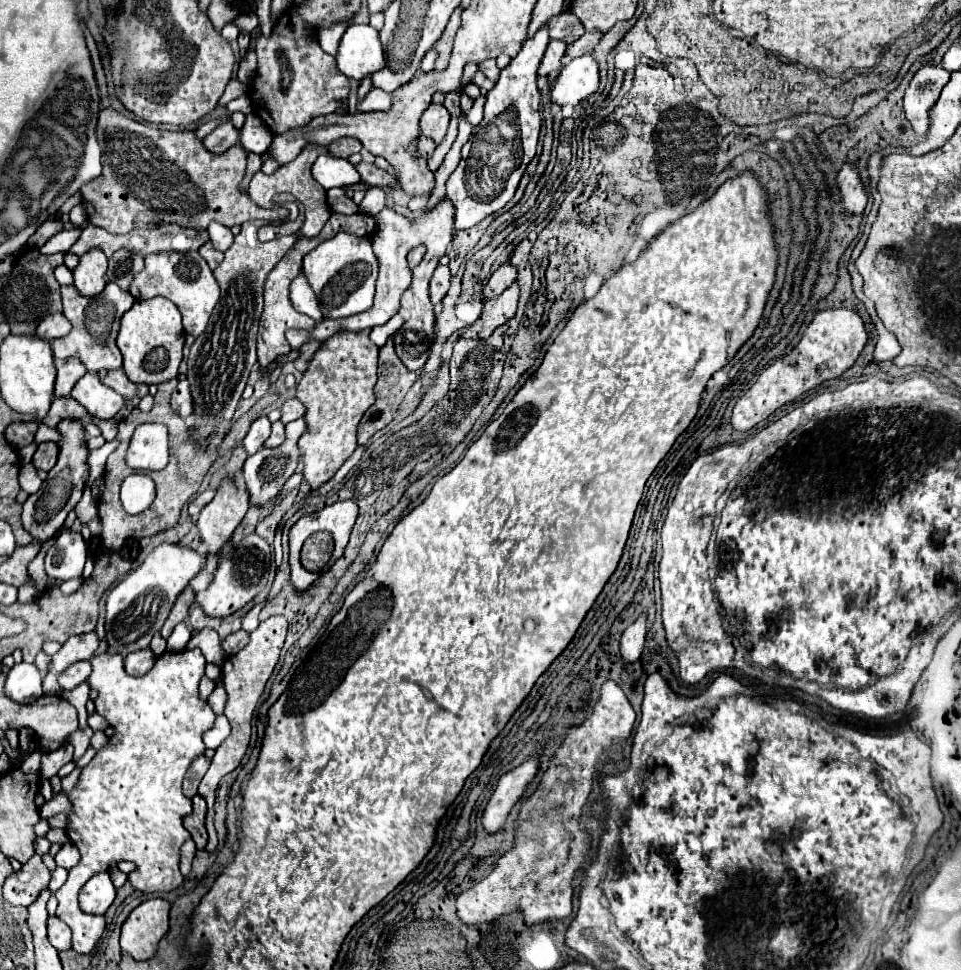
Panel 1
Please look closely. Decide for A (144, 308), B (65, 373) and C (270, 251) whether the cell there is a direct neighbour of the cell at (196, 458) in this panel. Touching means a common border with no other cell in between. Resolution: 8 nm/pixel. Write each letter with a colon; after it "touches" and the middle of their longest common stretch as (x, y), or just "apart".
A: touches (166, 381)
B: apart
C: touches (189, 440)

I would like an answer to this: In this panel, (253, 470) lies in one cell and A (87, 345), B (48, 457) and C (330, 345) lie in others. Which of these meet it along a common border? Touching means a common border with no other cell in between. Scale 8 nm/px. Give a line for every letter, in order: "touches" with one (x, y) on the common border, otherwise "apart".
A: apart
B: apart
C: touches (302, 435)

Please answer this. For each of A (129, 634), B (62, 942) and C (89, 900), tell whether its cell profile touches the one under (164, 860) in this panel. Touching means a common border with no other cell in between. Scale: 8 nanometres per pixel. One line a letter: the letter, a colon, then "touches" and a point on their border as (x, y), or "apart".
A: touches (118, 651)
B: touches (68, 927)
C: touches (80, 890)

